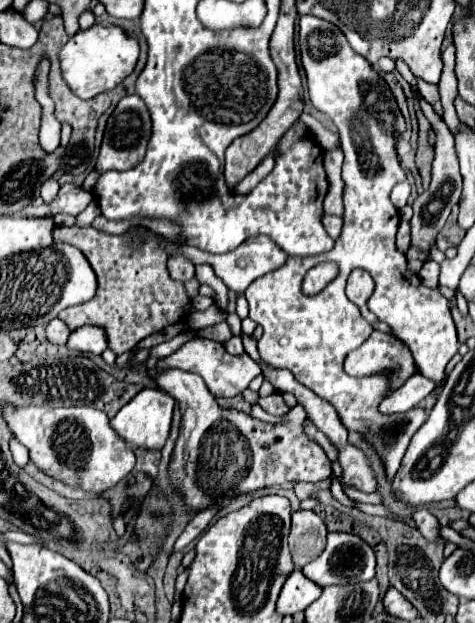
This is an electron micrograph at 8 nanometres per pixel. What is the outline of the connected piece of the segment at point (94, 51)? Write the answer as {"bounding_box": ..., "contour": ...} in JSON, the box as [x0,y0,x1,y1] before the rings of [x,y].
{"bounding_box":[60,23,138,99],"contour":[[[94,23],[90,29],[80,29],[68,39],[60,49],[60,69],[62,79],[68,83],[70,91],[80,99],[92,99],[98,93],[112,91],[126,75],[132,73],[138,61],[138,41],[128,37],[118,25]]]}

